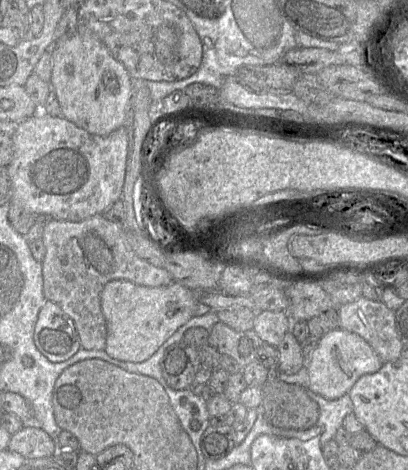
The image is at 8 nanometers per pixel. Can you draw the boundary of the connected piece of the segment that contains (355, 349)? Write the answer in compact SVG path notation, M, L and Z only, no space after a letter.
M338 328L319 340L317 348L306 362L307 389L327 400L336 400L348 395L361 376L379 371L382 365L380 357L362 337Z

